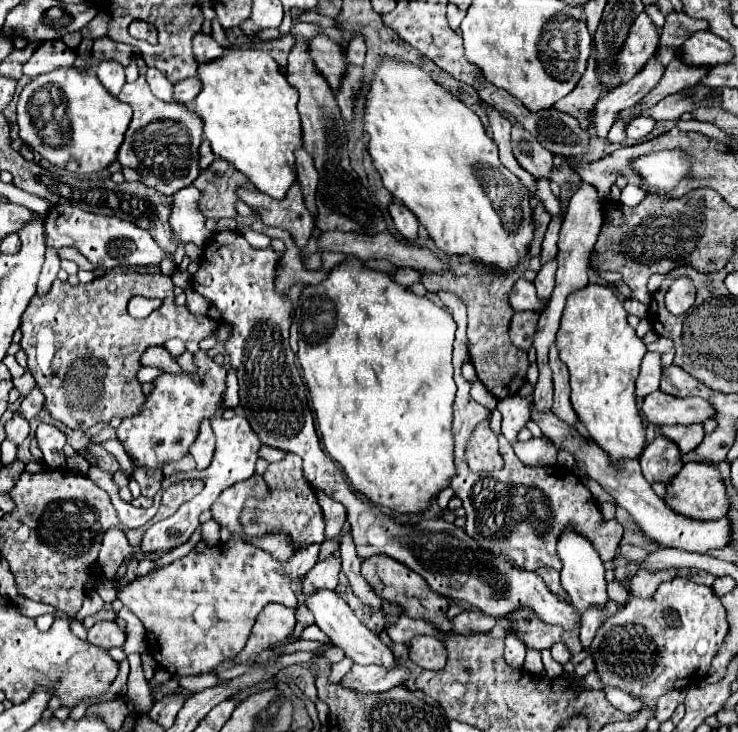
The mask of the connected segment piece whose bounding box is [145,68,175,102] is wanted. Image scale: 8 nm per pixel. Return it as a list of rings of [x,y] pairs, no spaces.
[[[147,68],[145,78],[147,78],[149,86],[151,86],[151,92],[153,92],[159,100],[167,100],[167,102],[175,100],[175,98],[173,98],[173,84],[171,84],[159,70]]]

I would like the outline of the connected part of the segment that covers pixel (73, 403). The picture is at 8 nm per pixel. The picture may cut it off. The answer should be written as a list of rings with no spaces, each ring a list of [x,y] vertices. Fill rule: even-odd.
[[[107,272],[107,276],[77,286],[55,280],[47,294],[35,294],[21,318],[21,348],[27,354],[27,370],[45,396],[49,414],[73,430],[87,430],[97,422],[109,422],[113,416],[135,414],[143,402],[135,374],[141,368],[139,358],[145,348],[163,346],[169,338],[201,342],[217,328],[213,318],[193,316],[173,300],[169,276],[123,272]],[[133,296],[159,298],[163,304],[147,318],[137,320],[127,312]]]

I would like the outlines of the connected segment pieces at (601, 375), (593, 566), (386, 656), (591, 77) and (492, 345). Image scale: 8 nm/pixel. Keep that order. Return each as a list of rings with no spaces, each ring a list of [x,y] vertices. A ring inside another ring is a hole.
[[[587,284],[571,292],[555,346],[571,376],[571,404],[591,438],[615,460],[637,458],[645,444],[645,432],[635,402],[635,378],[647,350],[629,326],[627,312],[615,290]]]
[[[567,526],[563,530],[563,534],[557,540],[557,554],[563,562],[563,570],[561,570],[561,586],[565,588],[565,592],[569,594],[571,604],[579,610],[585,612],[589,606],[597,604],[603,606],[609,598],[605,592],[607,580],[605,580],[605,568],[603,562],[599,558],[599,552],[595,550],[595,546],[591,544],[589,538],[585,538],[583,534],[579,534],[573,526]]]
[[[319,588],[311,594],[305,594],[305,606],[313,614],[315,624],[333,640],[335,646],[345,650],[347,658],[353,658],[357,664],[379,664],[379,666],[393,666],[395,658],[393,652],[379,640],[377,634],[373,634],[349,608],[349,604],[333,590]]]
[[[591,56],[587,70],[581,76],[577,88],[571,94],[567,94],[565,98],[561,98],[559,102],[555,102],[555,108],[575,116],[579,120],[579,124],[583,128],[587,128],[587,112],[591,108],[595,108],[601,92],[603,92],[603,88],[601,88],[597,70],[595,70],[595,56]]]
[[[537,204],[537,206],[533,208],[533,226],[535,226],[535,236],[533,236],[533,242],[529,244],[529,252],[527,252],[527,256],[521,260],[521,264],[519,264],[515,270],[507,272],[507,274],[505,274],[505,272],[503,272],[503,274],[498,274],[479,264],[466,260],[464,262],[455,262],[455,264],[451,266],[451,270],[445,272],[445,274],[423,272],[425,278],[439,278],[439,286],[441,286],[443,290],[449,290],[449,292],[457,294],[457,296],[463,300],[463,304],[467,306],[467,316],[469,316],[467,338],[469,338],[469,354],[471,354],[471,362],[473,362],[473,366],[475,366],[475,370],[477,370],[479,380],[487,386],[487,390],[489,390],[495,398],[507,398],[507,396],[517,394],[519,388],[521,388],[523,382],[525,382],[525,372],[527,372],[527,368],[529,368],[529,360],[527,360],[527,352],[515,348],[515,346],[511,344],[509,334],[507,334],[509,320],[511,320],[511,316],[513,316],[513,312],[515,312],[515,310],[509,306],[509,302],[507,302],[507,294],[509,294],[509,288],[515,284],[515,280],[519,280],[519,278],[513,278],[513,276],[521,276],[521,274],[529,268],[531,258],[535,258],[535,256],[541,252],[541,240],[543,240],[543,234],[545,234],[545,230],[547,230],[549,220],[551,220],[551,216],[549,216],[547,210],[543,208],[543,204]]]

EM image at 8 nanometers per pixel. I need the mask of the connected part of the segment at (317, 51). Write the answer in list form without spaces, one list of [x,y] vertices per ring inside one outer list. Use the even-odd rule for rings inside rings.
[[[321,28],[321,32],[309,40],[309,56],[315,62],[315,66],[319,68],[319,72],[325,76],[329,86],[333,90],[337,90],[343,70],[347,70],[347,60],[345,60],[343,48],[337,42],[333,42],[331,38],[327,38],[327,34]]]

